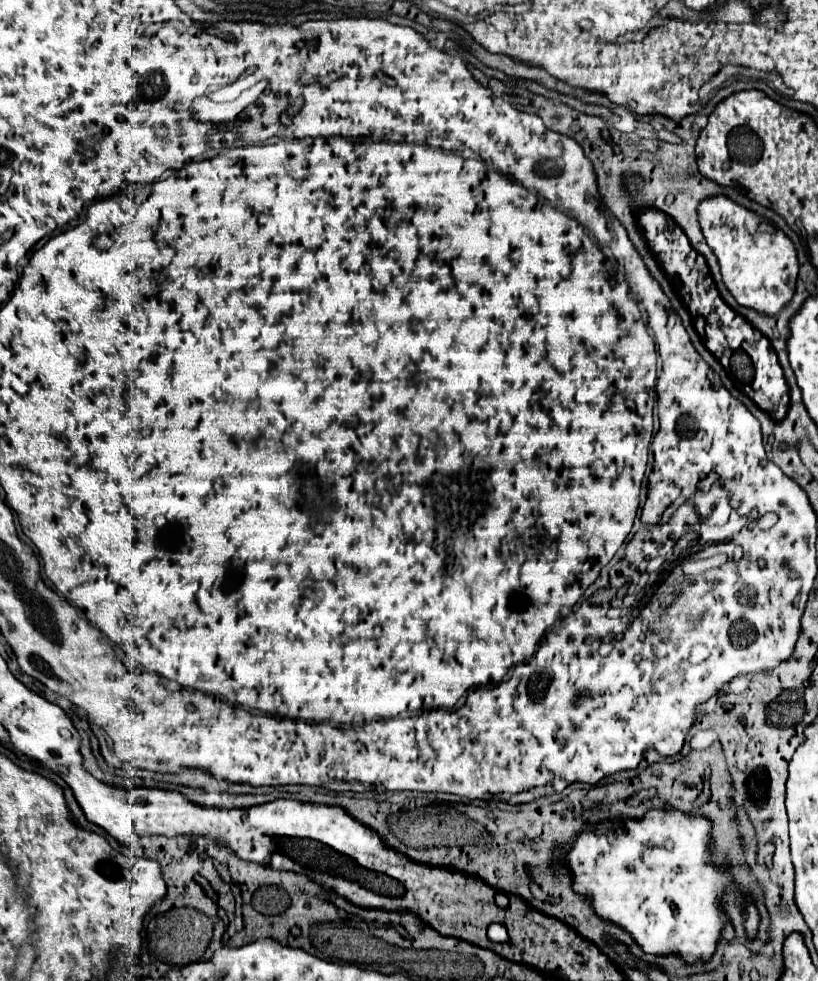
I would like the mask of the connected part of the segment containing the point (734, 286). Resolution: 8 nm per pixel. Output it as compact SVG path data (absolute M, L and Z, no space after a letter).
M726 196L706 198L698 206L698 218L702 234L718 258L722 282L736 302L768 316L780 312L796 292L798 258L790 238L780 230L762 232L758 216Z

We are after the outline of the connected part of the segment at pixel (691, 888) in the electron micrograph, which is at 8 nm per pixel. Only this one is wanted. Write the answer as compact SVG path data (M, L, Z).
M664 806L664 808L652 808L646 812L644 818L624 818L620 816L618 820L612 820L612 822L602 822L598 824L596 828L586 828L578 834L578 840L574 842L568 842L568 844L560 844L560 846L554 846L552 850L552 860L554 862L562 862L570 876L572 876L572 890L584 898L588 898L592 902L592 910L598 914L598 918L602 920L608 920L616 926L620 926L622 930L626 930L634 942L646 952L646 954L656 954L656 956L670 956L670 954L676 954L680 956L686 964L698 964L698 962L710 962L710 958L714 956L716 952L716 946L718 946L718 940L720 940L720 934L724 930L724 922L720 918L720 904L726 896L726 892L734 892L734 876L730 872L730 864L726 866L720 866L714 858L712 858L712 822L710 818L704 818L704 816L698 816L698 814L684 814L680 810L672 810L670 806Z

